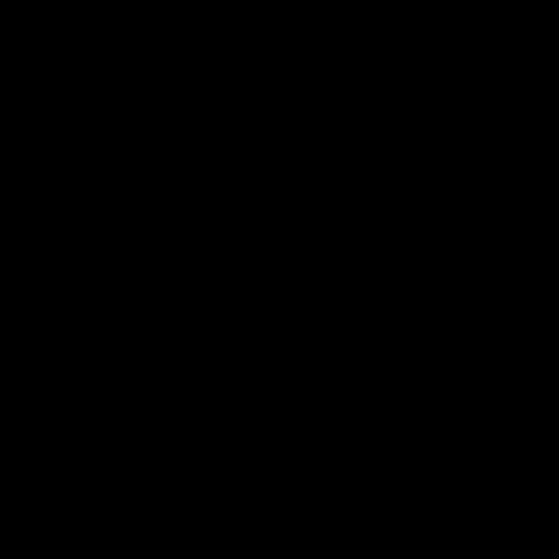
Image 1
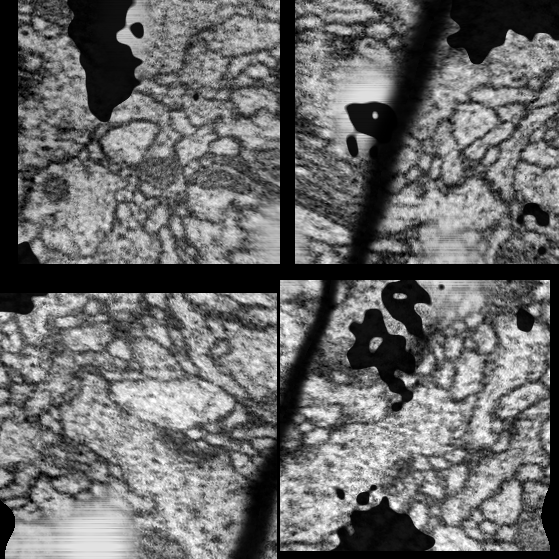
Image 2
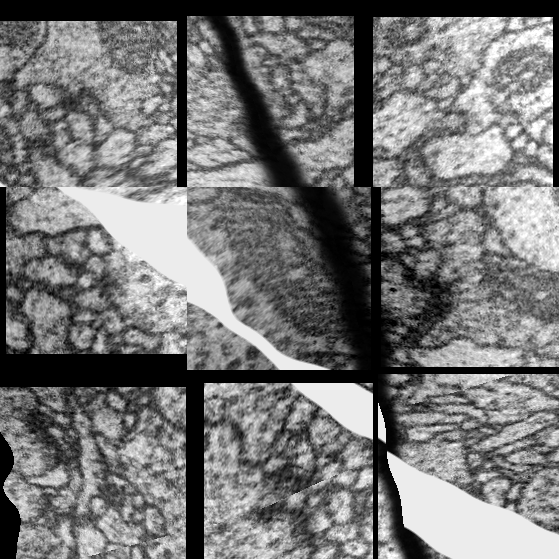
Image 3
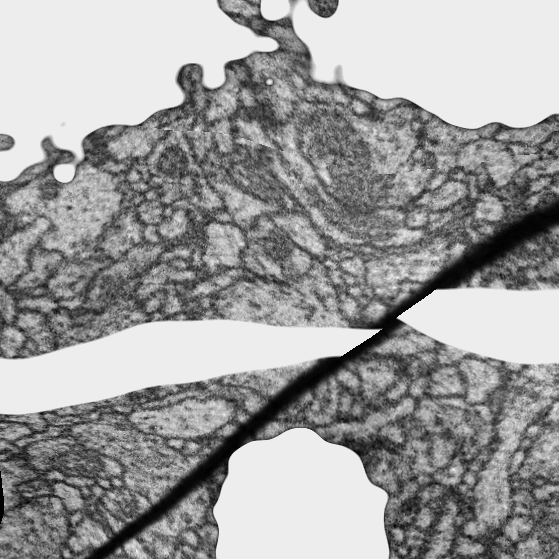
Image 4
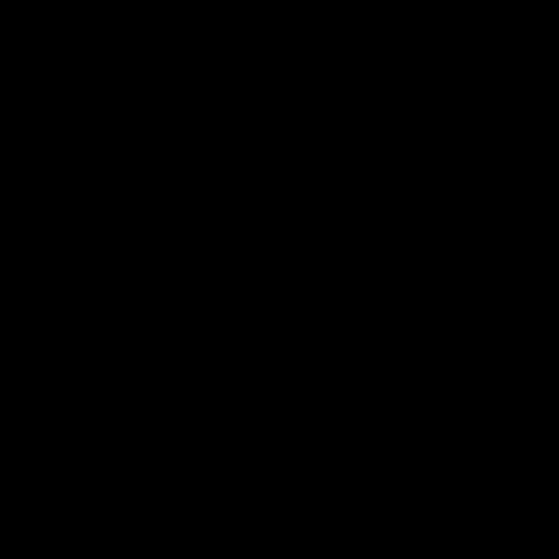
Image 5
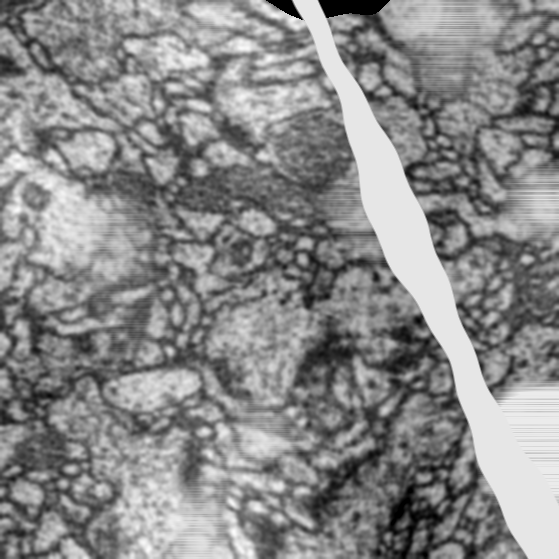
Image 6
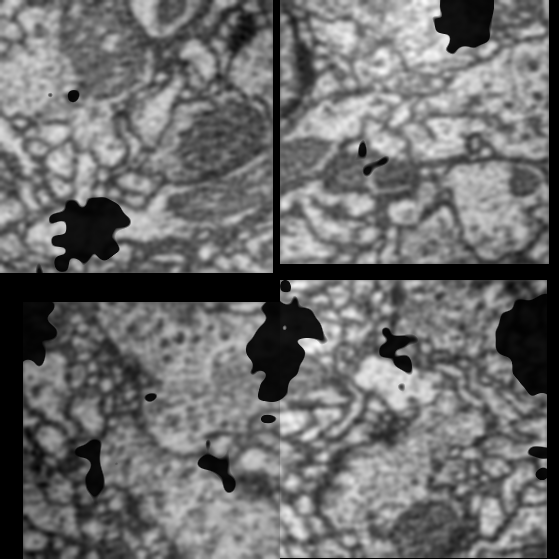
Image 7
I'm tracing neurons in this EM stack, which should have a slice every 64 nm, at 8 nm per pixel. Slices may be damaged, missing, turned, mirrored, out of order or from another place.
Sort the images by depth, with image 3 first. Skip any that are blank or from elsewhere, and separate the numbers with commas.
3, 7, 2, 6, 4

